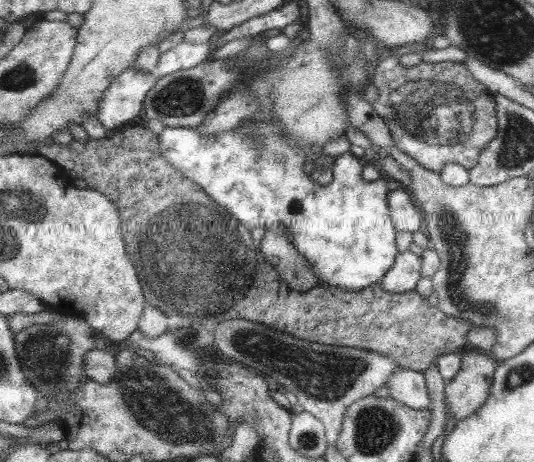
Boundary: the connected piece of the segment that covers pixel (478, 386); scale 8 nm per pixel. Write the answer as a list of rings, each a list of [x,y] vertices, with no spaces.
[[[463,351],[460,368],[444,387],[444,402],[449,406],[450,417],[460,421],[484,404],[497,364],[488,353]]]

